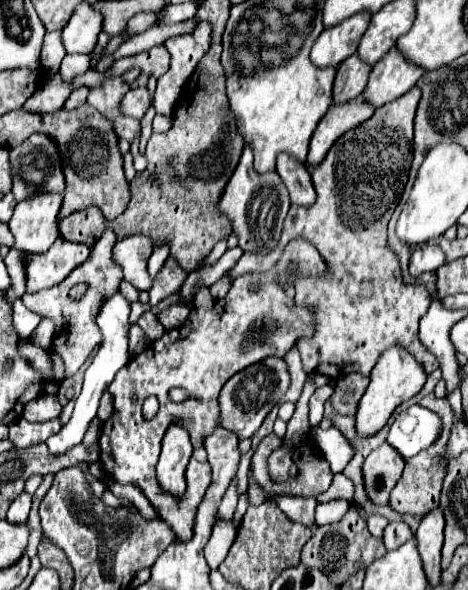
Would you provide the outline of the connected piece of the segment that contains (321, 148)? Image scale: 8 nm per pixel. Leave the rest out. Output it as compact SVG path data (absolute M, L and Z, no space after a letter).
M362 100L346 102L346 104L332 104L326 112L326 116L318 122L312 140L310 140L310 152L306 158L308 166L316 166L322 162L322 158L328 154L330 146L350 128L362 124L374 114L374 106L366 104Z

